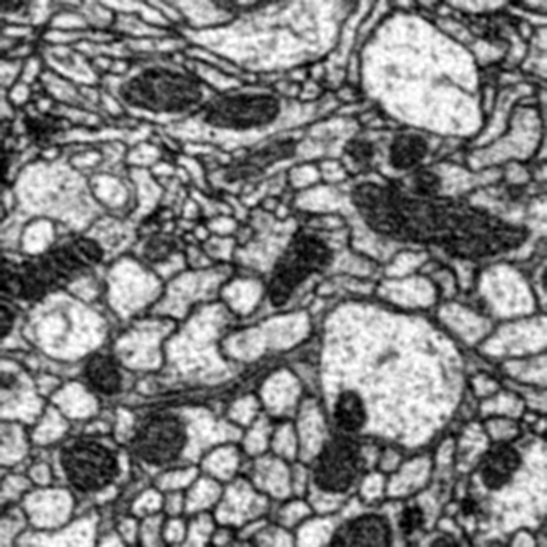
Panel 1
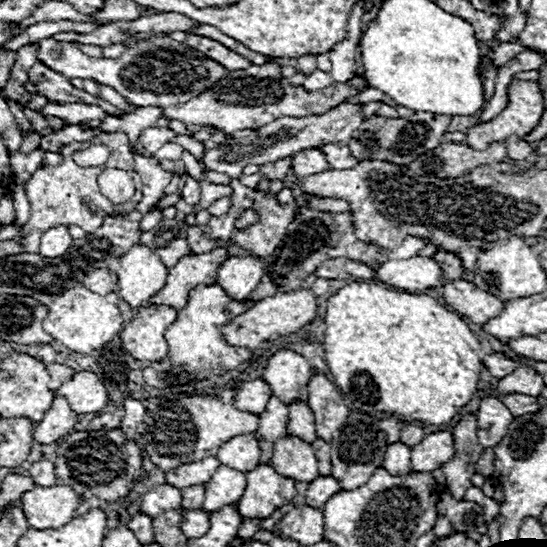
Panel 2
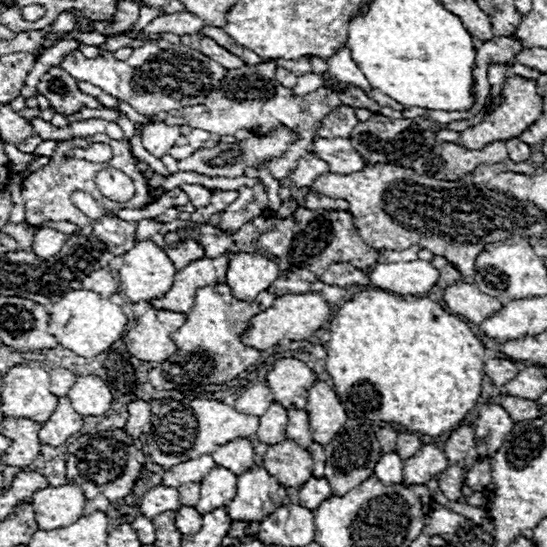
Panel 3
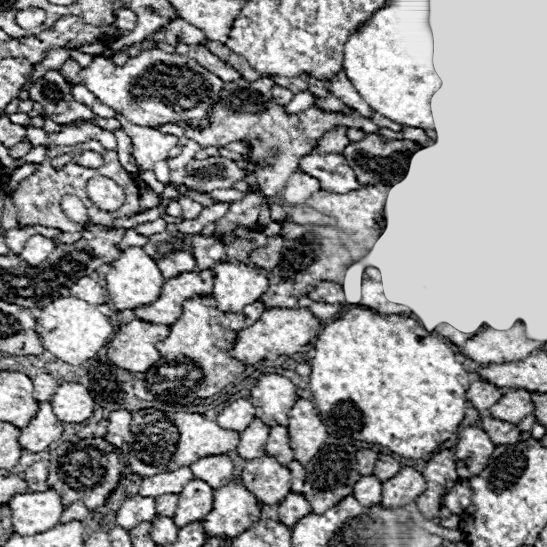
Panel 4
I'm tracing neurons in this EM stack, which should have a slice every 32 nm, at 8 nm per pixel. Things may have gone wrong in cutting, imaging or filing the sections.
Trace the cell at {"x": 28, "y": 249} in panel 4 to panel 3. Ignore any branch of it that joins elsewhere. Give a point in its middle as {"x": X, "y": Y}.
{"x": 49, "y": 243}

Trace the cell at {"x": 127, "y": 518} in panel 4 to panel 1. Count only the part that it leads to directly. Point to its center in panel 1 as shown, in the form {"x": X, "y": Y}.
{"x": 149, "y": 502}

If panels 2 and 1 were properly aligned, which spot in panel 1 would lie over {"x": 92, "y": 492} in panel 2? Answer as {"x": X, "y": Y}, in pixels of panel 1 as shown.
{"x": 86, "y": 495}

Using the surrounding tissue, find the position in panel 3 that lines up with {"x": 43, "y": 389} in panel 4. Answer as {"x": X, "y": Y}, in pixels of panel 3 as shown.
{"x": 59, "y": 383}

